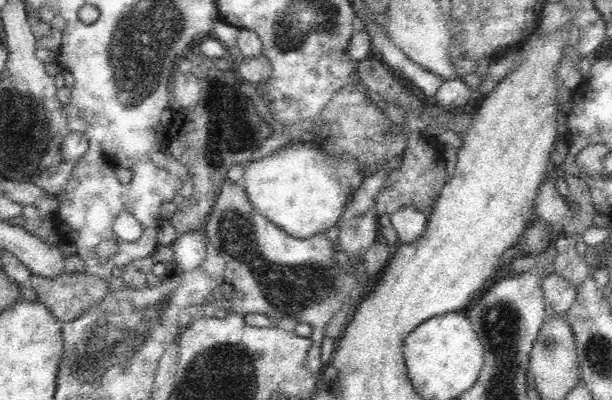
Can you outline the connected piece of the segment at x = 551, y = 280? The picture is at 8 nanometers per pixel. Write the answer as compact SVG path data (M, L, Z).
M550 271L543 281L547 317L564 315L576 299L577 287Z

